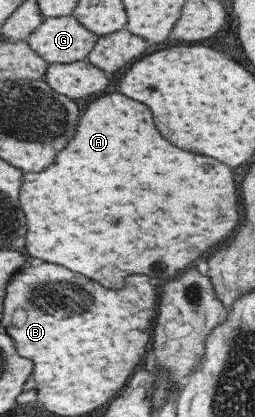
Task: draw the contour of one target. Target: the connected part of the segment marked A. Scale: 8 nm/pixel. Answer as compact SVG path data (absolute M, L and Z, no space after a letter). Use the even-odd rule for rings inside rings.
M101 93L87 104L79 117L75 137L61 149L61 153L57 153L53 165L41 173L23 175L19 203L27 219L25 249L29 255L47 263L63 265L75 273L83 273L109 289L121 287L123 279L133 273L159 277L165 281L175 277L179 271L157 271L153 267L187 267L201 255L173 253L211 253L211 247L225 243L239 223L239 193L233 171L213 157L195 155L169 145L169 141L165 141L155 129L149 107L121 93ZM159 229L165 229L165 237L183 237L183 241L159 239L163 237Z

